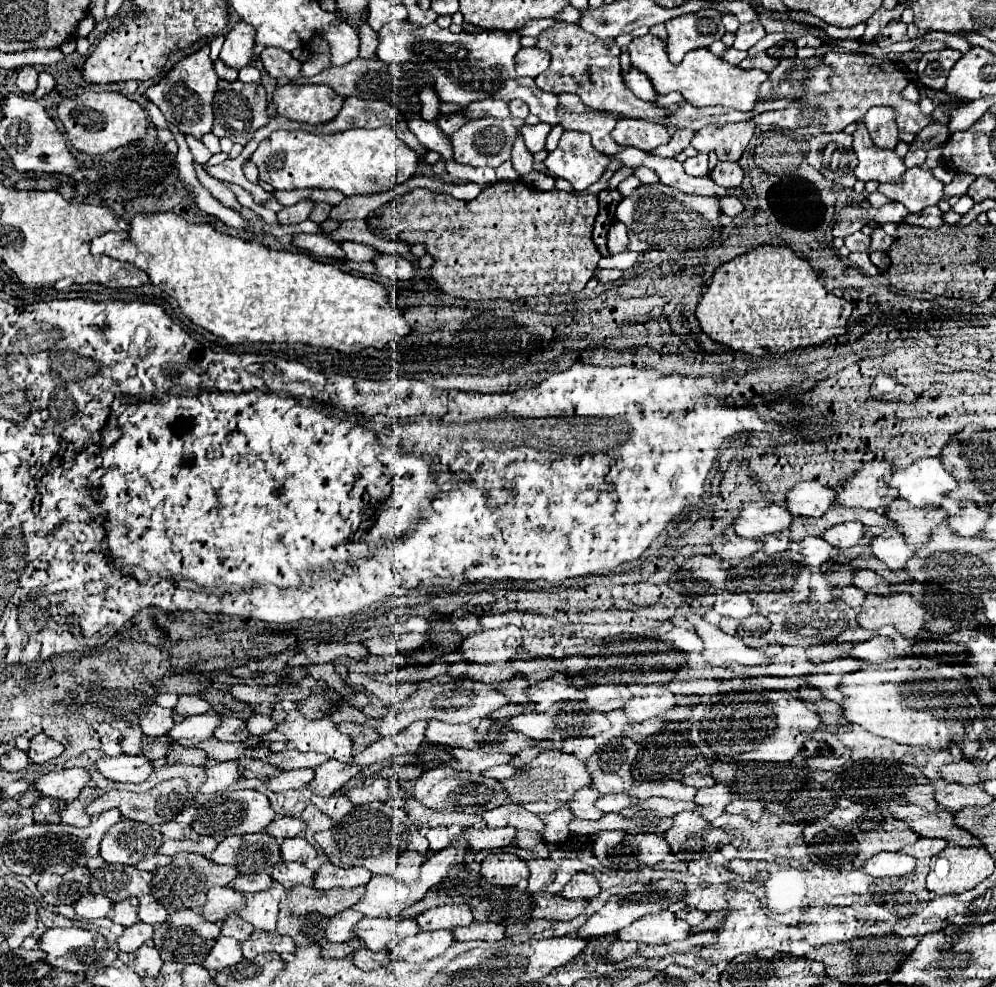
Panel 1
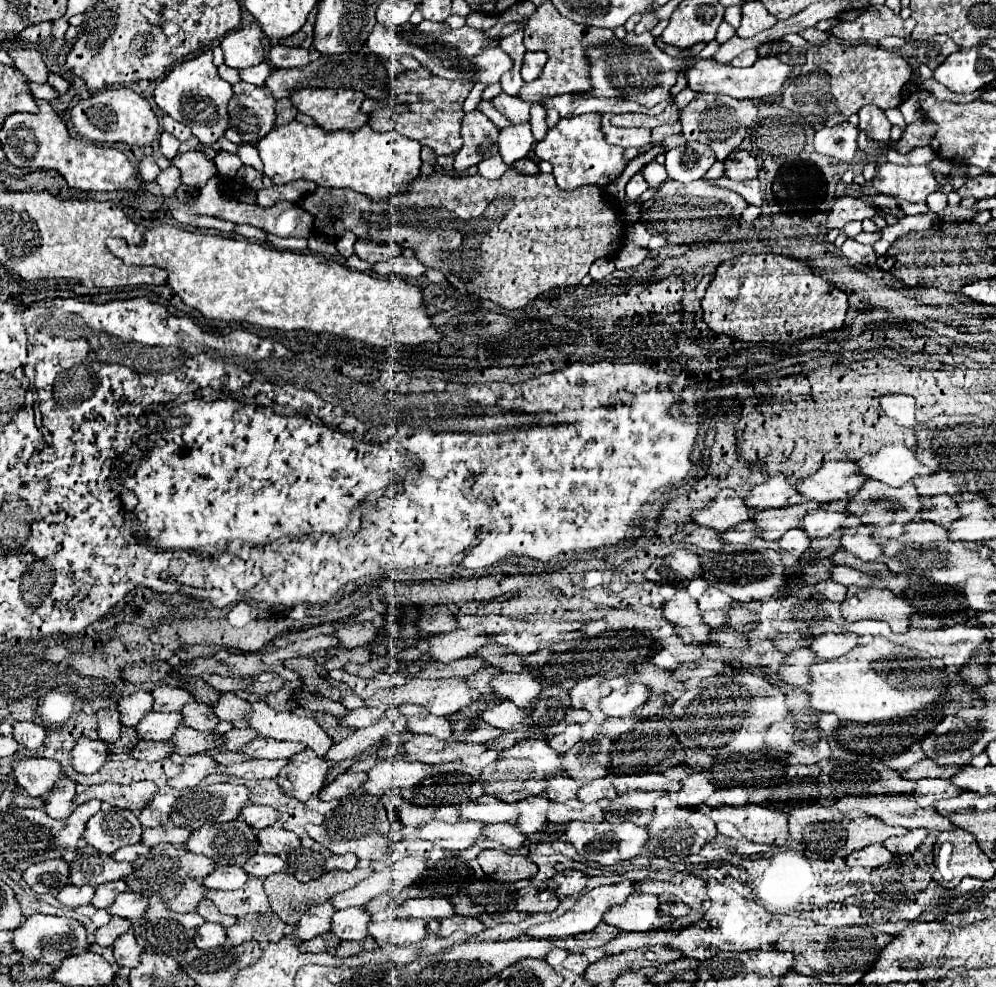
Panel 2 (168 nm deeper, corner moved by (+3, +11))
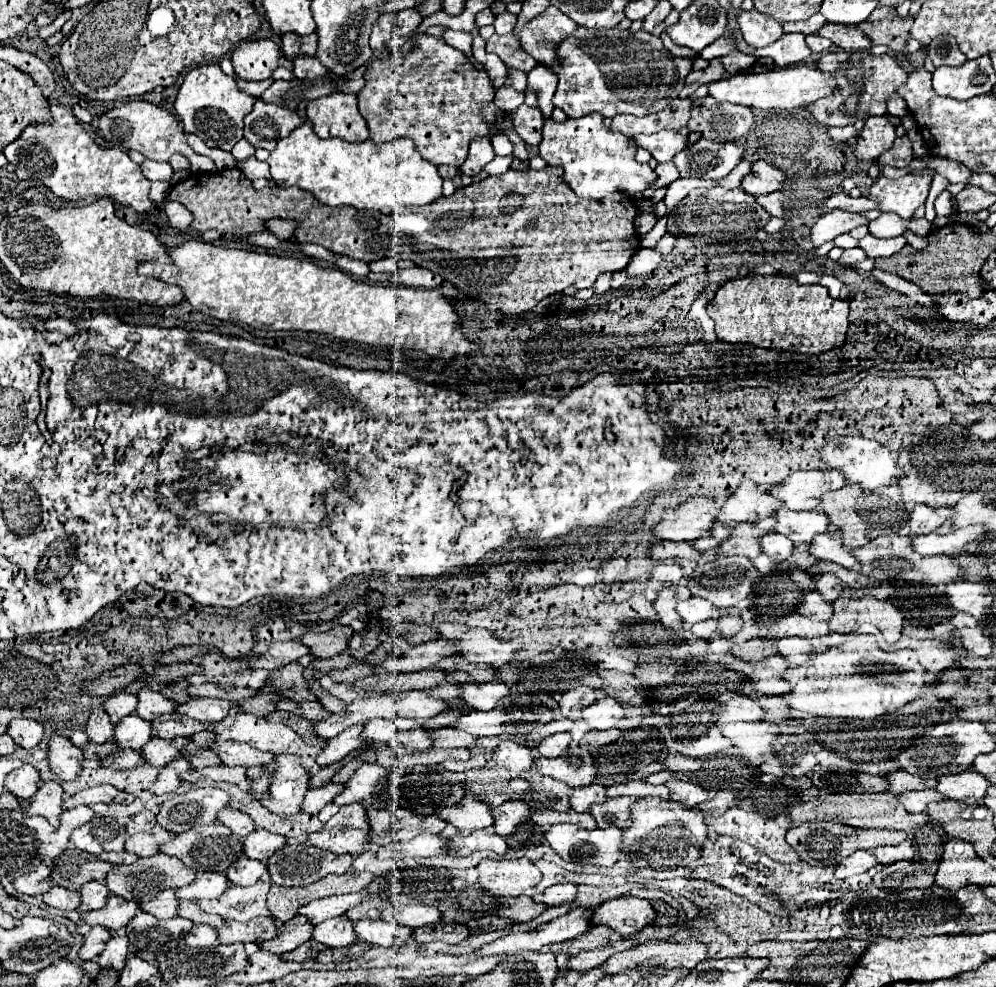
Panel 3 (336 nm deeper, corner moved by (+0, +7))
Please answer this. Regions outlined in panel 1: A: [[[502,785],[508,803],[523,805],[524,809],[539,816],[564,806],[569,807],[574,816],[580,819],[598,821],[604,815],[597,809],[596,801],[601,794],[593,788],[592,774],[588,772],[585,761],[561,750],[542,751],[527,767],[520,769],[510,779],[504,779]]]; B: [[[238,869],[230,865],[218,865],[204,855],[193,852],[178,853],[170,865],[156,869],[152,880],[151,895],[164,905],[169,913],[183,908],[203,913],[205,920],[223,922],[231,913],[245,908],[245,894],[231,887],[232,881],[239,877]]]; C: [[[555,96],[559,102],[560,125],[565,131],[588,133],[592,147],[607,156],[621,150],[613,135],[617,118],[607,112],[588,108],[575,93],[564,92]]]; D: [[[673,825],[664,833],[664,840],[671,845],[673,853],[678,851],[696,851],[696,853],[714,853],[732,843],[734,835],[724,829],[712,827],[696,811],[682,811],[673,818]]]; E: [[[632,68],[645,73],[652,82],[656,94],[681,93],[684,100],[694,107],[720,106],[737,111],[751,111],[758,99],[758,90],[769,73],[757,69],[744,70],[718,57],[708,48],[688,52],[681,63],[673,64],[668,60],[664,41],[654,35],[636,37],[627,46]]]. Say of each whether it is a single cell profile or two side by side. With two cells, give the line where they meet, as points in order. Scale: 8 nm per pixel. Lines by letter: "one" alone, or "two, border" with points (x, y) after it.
A: two, border (592, 787), (580, 788), (567, 801), (567, 805)
B: two, border (230, 886), (212, 886), (206, 892), (206, 900), (201, 911)
C: one
D: one
E: one

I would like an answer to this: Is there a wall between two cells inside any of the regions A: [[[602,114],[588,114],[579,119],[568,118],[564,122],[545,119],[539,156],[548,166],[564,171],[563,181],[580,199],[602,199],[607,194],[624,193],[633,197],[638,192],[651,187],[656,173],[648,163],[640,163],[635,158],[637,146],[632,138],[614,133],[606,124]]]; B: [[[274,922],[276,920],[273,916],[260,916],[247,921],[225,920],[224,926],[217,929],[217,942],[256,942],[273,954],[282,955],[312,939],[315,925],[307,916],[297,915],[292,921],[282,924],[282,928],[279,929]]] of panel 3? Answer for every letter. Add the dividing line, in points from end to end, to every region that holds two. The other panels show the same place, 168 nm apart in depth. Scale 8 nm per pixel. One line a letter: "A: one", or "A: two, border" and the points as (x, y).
A: one
B: two, border (279, 929), (278, 933), (270, 940), (258, 943)

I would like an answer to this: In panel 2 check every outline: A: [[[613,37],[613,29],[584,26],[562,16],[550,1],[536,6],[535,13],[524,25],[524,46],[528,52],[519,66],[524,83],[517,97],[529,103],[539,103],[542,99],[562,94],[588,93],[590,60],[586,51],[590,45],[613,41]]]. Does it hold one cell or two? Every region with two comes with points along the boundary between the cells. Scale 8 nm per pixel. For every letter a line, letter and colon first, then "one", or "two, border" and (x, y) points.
A: two, border (528, 52), (542, 51), (547, 59), (540, 75), (536, 79), (524, 83)

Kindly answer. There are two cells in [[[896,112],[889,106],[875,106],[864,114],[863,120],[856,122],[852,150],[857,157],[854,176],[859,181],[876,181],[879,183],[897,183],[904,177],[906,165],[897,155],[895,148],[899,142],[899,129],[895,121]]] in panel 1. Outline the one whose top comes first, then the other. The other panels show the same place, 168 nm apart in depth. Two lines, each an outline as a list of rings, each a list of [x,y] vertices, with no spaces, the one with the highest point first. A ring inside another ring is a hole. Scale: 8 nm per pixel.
[[[875,106],[864,114],[863,121],[877,148],[895,149],[899,142],[896,112],[889,106]]]
[[[863,120],[856,122],[852,150],[857,157],[854,176],[859,181],[897,183],[904,177],[906,165],[895,149],[877,148]]]

